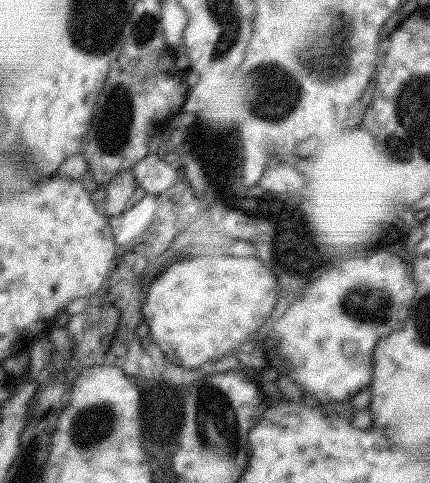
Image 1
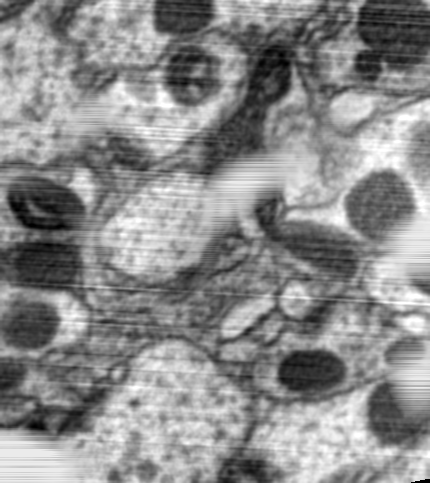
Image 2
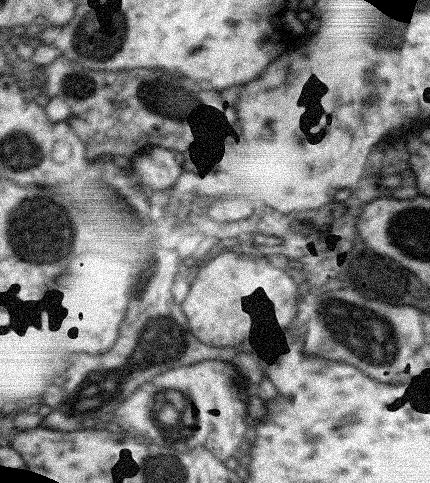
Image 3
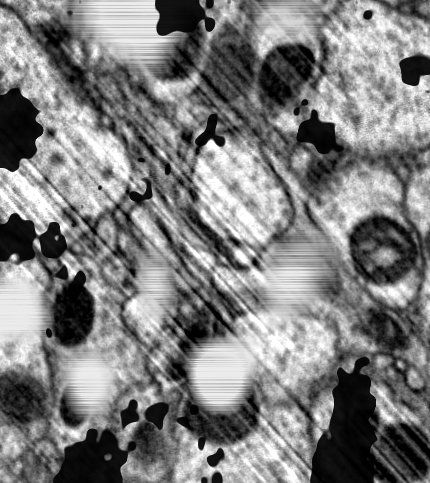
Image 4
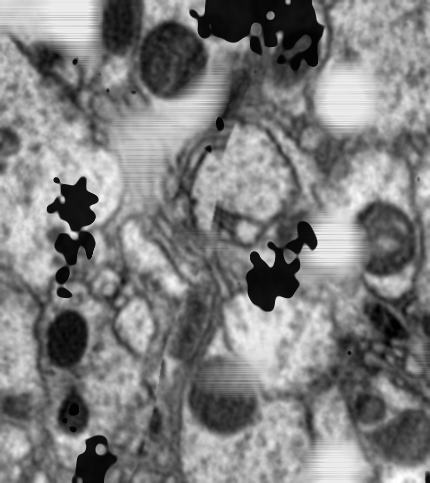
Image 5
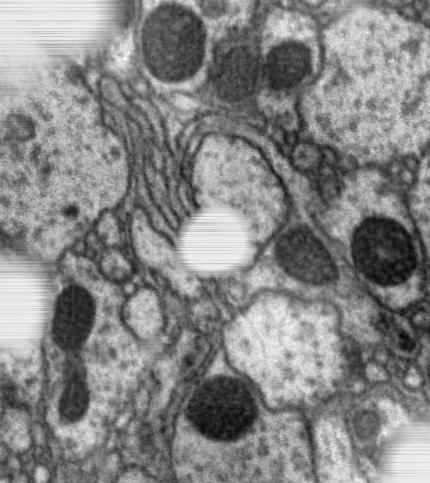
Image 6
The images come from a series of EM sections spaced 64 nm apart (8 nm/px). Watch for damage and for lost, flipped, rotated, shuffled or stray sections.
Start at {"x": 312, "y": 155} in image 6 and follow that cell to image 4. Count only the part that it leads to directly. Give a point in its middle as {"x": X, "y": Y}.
{"x": 301, "y": 160}

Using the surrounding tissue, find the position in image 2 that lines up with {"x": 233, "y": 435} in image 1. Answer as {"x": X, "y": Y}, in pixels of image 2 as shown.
{"x": 36, "y": 185}

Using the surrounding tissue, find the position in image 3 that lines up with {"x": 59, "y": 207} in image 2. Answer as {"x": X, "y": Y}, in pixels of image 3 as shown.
{"x": 344, "y": 320}

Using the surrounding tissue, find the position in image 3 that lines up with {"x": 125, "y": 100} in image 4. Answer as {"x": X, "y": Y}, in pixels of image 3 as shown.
{"x": 375, "y": 179}

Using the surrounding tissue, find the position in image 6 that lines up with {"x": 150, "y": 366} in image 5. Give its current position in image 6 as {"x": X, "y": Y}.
{"x": 155, "y": 354}

